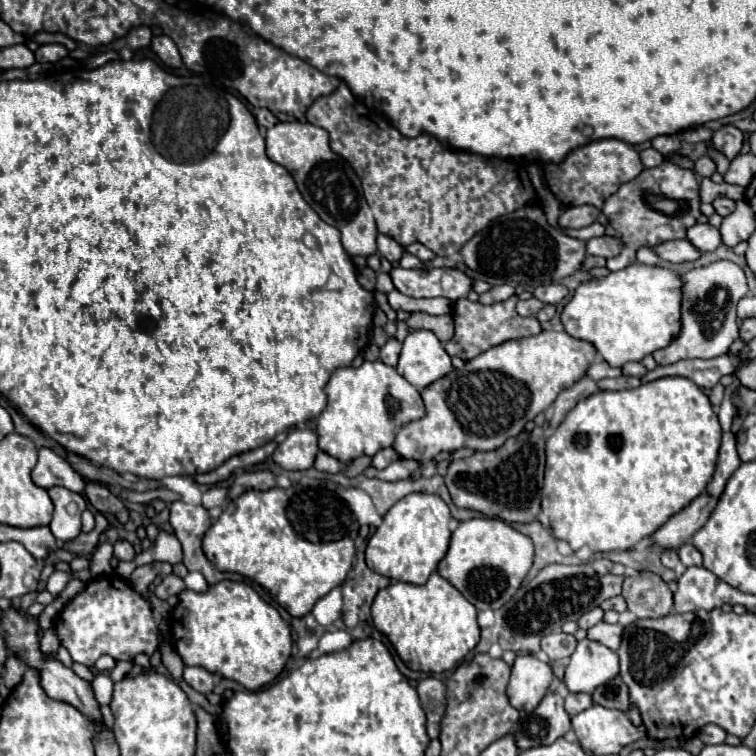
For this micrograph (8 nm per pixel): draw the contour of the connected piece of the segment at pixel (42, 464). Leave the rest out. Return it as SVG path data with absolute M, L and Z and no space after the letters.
M50 448L38 450L38 464L32 470L32 480L40 488L52 488L52 486L64 486L72 492L86 494L86 482L84 478L58 454L54 454Z

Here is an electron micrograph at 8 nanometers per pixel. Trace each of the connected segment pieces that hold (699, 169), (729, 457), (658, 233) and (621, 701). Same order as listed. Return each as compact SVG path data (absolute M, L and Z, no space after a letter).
M702 156L700 160L696 160L694 172L696 172L698 176L710 176L714 170L716 170L716 164L714 164L714 160L712 160L710 156Z
M724 432L722 434L722 446L720 446L720 456L718 456L718 466L714 472L712 482L708 484L706 492L710 496L720 496L728 478L732 476L732 472L740 466L740 458L736 452L736 436L732 432Z
M662 162L656 168L642 170L632 182L626 182L612 194L602 212L606 214L610 226L620 234L622 252L608 258L608 270L622 270L636 262L636 252L642 246L660 246L660 242L686 238L686 230L694 226L700 218L700 180L692 170Z
M616 676L610 682L606 682L604 686L598 686L592 694L592 700L604 708L614 708L614 710L622 710L626 712L630 706L630 694L628 694L628 686L626 682Z

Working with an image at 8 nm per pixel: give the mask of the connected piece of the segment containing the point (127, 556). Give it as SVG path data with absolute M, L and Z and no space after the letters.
M118 540L114 544L114 556L120 558L120 560L132 560L136 554L132 550L132 544L128 540Z

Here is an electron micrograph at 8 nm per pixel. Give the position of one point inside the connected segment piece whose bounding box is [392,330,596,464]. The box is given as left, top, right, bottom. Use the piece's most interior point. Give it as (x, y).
(480, 407)

